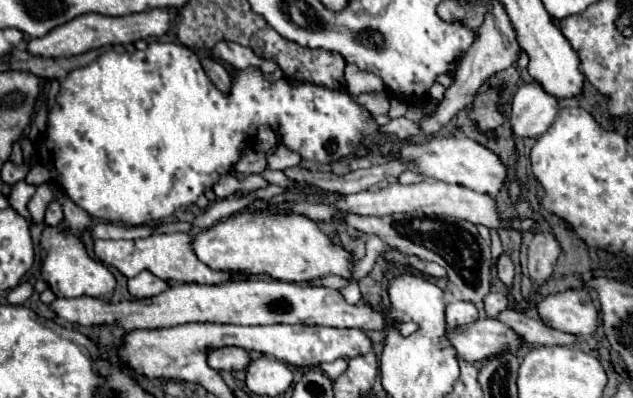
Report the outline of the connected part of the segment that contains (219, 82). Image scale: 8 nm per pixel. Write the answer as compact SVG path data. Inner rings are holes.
M202 58L202 66L204 66L204 72L208 74L208 78L224 92L228 94L230 90L230 74L228 70L214 58Z

